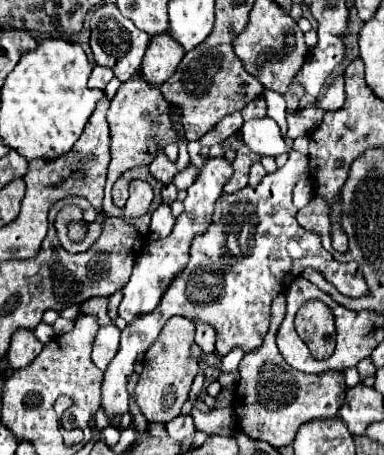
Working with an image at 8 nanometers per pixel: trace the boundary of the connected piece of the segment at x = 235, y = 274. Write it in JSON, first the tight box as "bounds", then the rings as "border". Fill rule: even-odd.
{"bounds":[102,151,368,421],"border":[[[292,151],[288,163],[276,173],[266,175],[262,185],[220,197],[222,219],[212,223],[202,237],[194,239],[190,263],[182,271],[182,277],[170,285],[154,313],[138,317],[134,325],[128,325],[122,331],[120,351],[110,361],[102,381],[102,409],[108,421],[128,413],[130,397],[126,381],[132,373],[132,365],[140,353],[150,349],[166,321],[174,315],[186,317],[194,323],[212,325],[216,329],[216,355],[224,357],[234,347],[240,347],[246,355],[260,347],[268,333],[272,299],[286,293],[288,285],[300,277],[306,267],[320,271],[346,297],[356,299],[368,295],[360,265],[356,261],[338,263],[326,249],[322,249],[316,233],[302,229],[292,219],[292,187],[280,189],[280,183],[296,183],[296,167],[308,167],[308,157]]]}

